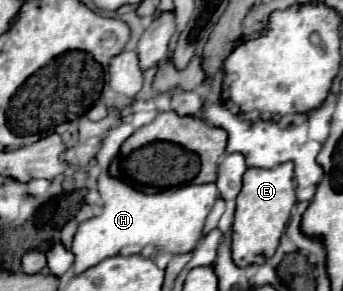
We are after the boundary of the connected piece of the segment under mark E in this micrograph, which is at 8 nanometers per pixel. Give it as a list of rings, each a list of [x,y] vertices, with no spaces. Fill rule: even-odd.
[[[284,162],[276,168],[248,168],[244,174],[244,186],[236,198],[236,214],[232,226],[232,260],[236,266],[246,268],[250,264],[264,264],[270,260],[280,244],[284,226],[288,224],[294,198],[294,166]]]

